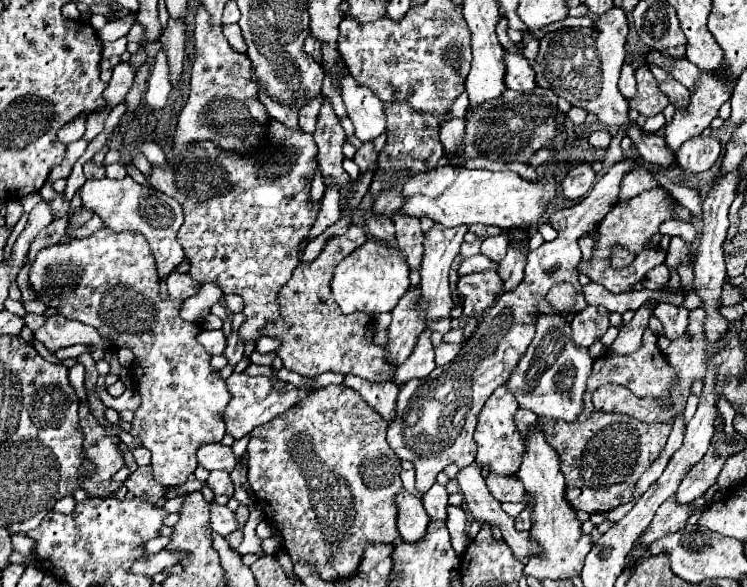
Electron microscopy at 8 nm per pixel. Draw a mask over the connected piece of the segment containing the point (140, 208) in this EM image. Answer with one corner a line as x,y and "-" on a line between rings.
124,177
122,181
114,181
114,179
88,179
82,189
78,191
80,199
82,199
82,207
94,211
102,221
104,227
112,229
112,231
140,231
142,235
146,235
154,257
156,257
156,267
158,267
158,275
160,281
166,281
170,273
176,271
176,267
182,263
184,253
180,243
176,241
176,233
184,221
182,217
182,209
180,205
164,195
158,193
152,187
144,187
140,183
136,183
130,177

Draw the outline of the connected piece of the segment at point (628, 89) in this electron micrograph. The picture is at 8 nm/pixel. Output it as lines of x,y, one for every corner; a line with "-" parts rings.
630,63
622,65
622,73
620,73
620,81
618,81
620,93
624,97
632,97
634,89
636,89
636,77
634,77
634,67

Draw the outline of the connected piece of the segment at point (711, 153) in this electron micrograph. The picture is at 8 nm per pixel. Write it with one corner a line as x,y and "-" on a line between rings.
692,137
676,153
678,167
684,171
686,177
708,171
718,161
720,151
722,147
714,137

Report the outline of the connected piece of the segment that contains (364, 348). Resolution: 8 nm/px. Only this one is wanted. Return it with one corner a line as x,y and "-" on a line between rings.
352,225
344,235
334,237
326,243
324,251
310,265
300,263
300,267
292,273
292,279
282,287
280,293
280,321
268,323
262,333
280,339
280,347
276,355
282,359
284,367
296,371
302,377
316,377
326,371
336,371
344,375
358,375
366,381
392,381
396,367
388,361
384,345
374,345
370,337
370,345
366,341
366,329
374,323
372,317
362,312
344,315
338,305
334,305
330,293
330,279
336,265
348,257
354,249
358,249
366,241
366,233
362,227

